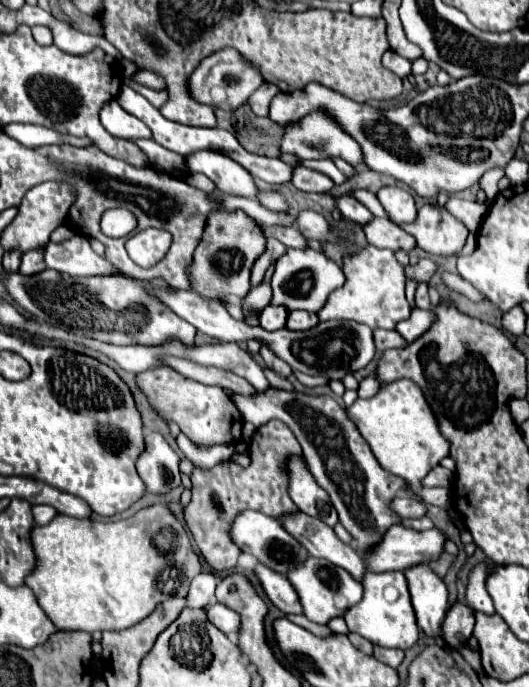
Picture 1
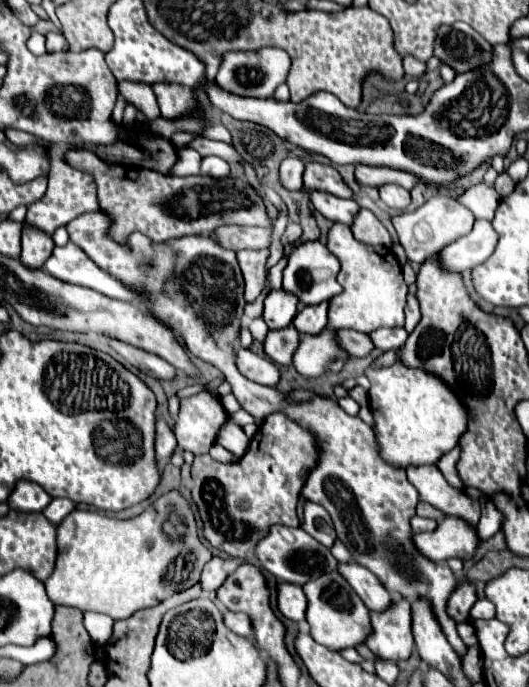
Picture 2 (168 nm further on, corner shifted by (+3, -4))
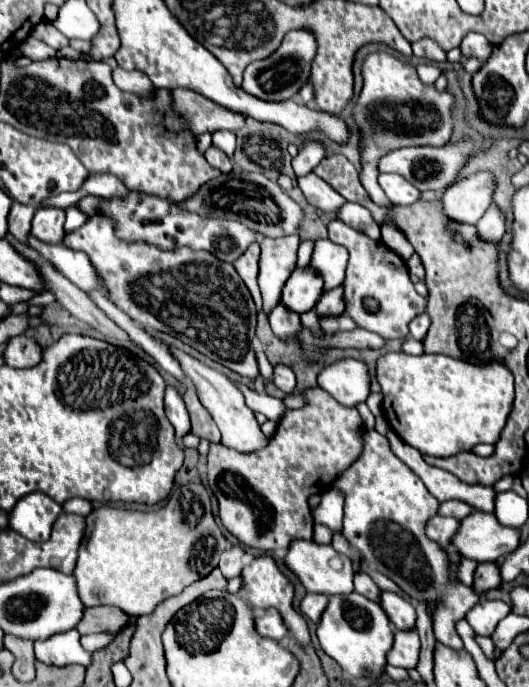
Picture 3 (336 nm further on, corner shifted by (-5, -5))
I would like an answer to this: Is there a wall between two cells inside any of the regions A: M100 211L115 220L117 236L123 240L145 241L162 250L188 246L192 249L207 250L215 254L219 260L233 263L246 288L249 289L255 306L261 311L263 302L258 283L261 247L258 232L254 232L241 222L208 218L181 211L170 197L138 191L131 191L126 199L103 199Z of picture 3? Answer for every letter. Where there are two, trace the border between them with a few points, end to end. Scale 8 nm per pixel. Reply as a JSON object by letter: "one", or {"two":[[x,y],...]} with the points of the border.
{"A":{"two":[[258,242],[254,242],[232,262]]}}

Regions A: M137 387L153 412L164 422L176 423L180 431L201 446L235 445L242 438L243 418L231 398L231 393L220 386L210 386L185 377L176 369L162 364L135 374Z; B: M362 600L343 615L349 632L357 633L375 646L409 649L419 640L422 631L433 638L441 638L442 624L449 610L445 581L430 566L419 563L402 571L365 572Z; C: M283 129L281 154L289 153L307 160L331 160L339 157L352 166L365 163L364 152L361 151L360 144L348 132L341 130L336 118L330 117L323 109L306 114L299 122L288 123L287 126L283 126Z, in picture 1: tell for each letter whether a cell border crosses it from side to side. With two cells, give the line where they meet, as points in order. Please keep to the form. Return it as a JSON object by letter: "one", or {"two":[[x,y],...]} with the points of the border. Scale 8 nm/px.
{"A":"one","B":{"two":[[403,572],[417,626],[421,630]]},"C":"one"}

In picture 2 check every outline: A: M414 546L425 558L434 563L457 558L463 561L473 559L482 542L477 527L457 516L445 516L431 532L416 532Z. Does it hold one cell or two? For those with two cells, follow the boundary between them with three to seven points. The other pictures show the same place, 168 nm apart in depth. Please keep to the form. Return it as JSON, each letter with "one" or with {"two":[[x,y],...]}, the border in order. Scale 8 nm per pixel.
{"A":"one"}

